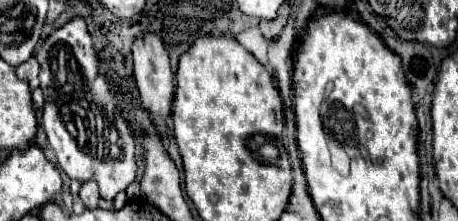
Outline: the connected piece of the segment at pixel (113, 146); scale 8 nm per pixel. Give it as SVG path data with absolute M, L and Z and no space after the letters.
M75 16L65 26L53 30L35 50L35 58L41 64L39 80L45 96L43 130L57 164L73 180L95 180L101 198L115 198L137 174L137 148L121 114L117 118L117 100L111 96L105 78L97 72L97 54L85 18Z

